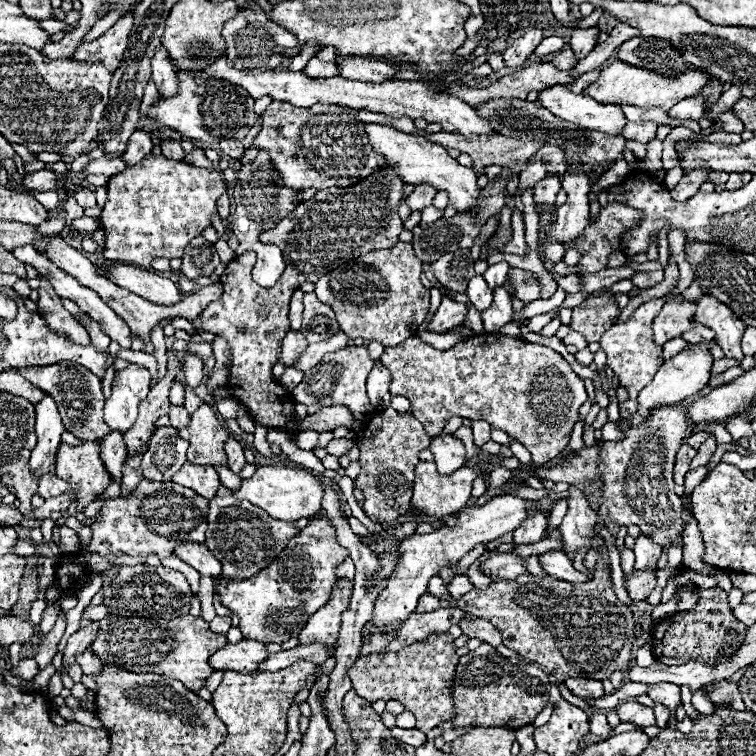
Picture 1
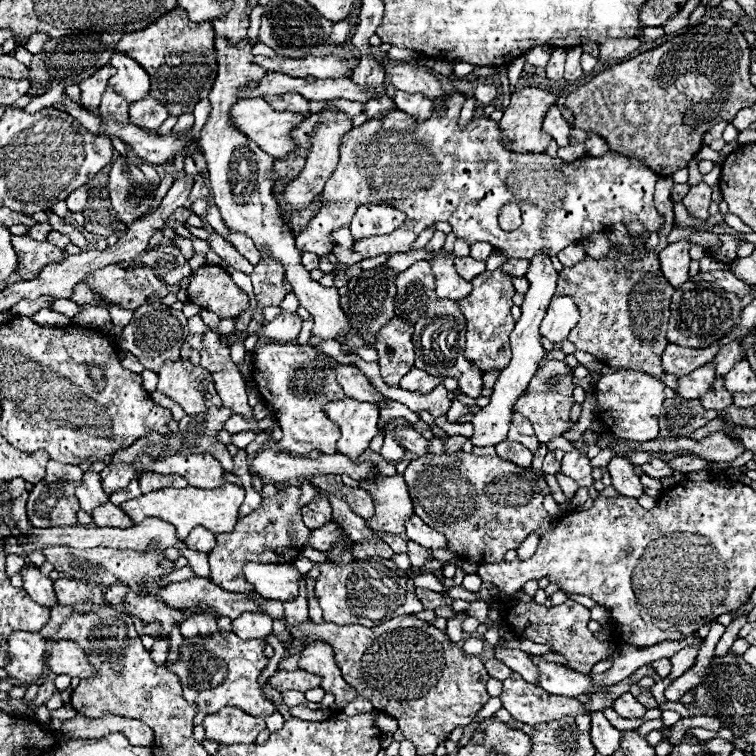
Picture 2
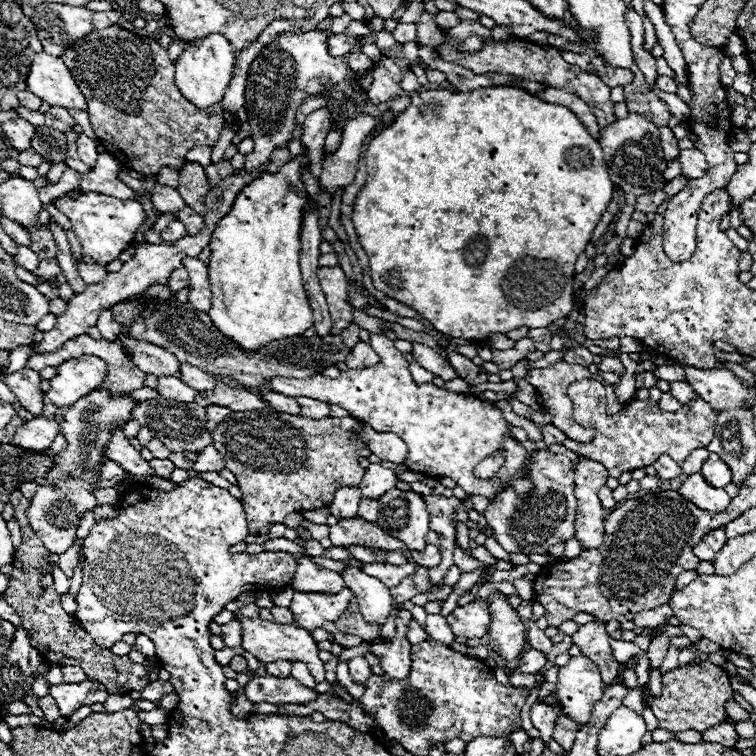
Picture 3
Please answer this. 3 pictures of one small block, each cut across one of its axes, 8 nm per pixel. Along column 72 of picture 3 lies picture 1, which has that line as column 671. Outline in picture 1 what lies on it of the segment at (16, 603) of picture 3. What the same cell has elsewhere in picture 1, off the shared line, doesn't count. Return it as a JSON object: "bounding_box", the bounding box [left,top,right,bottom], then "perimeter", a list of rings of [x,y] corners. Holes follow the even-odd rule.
{"bounding_box":[652,588,746,666],"perimeter":[[[698,588],[700,600],[694,610],[686,614],[674,614],[662,620],[652,630],[652,646],[654,658],[666,666],[686,664],[686,660],[706,660],[706,664],[714,664],[718,656],[732,656],[734,648],[742,644],[742,632],[746,626],[740,620],[734,620],[734,614],[728,606],[728,594],[722,588]]]}

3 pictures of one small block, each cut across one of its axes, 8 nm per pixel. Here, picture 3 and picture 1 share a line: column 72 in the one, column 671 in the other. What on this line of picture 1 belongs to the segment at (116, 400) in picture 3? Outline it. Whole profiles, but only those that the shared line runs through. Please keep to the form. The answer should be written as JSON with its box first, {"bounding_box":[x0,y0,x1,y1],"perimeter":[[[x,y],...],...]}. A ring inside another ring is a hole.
{"bounding_box":[594,404,690,546],"perimeter":[[[678,404],[662,406],[654,408],[654,412],[650,412],[642,424],[626,428],[624,440],[600,444],[598,472],[604,482],[604,500],[594,524],[594,538],[600,536],[600,528],[606,522],[616,522],[618,526],[636,524],[656,544],[670,546],[680,538],[684,528],[680,520],[682,500],[678,494],[674,494],[672,470],[674,456],[682,446],[688,426],[690,418],[686,416],[686,408]]]}

